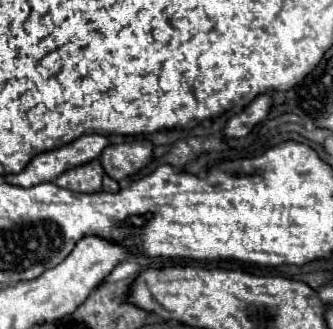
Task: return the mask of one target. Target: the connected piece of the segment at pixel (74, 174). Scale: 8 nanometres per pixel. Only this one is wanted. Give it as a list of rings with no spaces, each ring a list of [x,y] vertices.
[[[96,159],[62,173],[56,179],[56,185],[70,191],[78,191],[78,193],[98,193],[102,191],[102,175],[104,175],[102,165]]]

